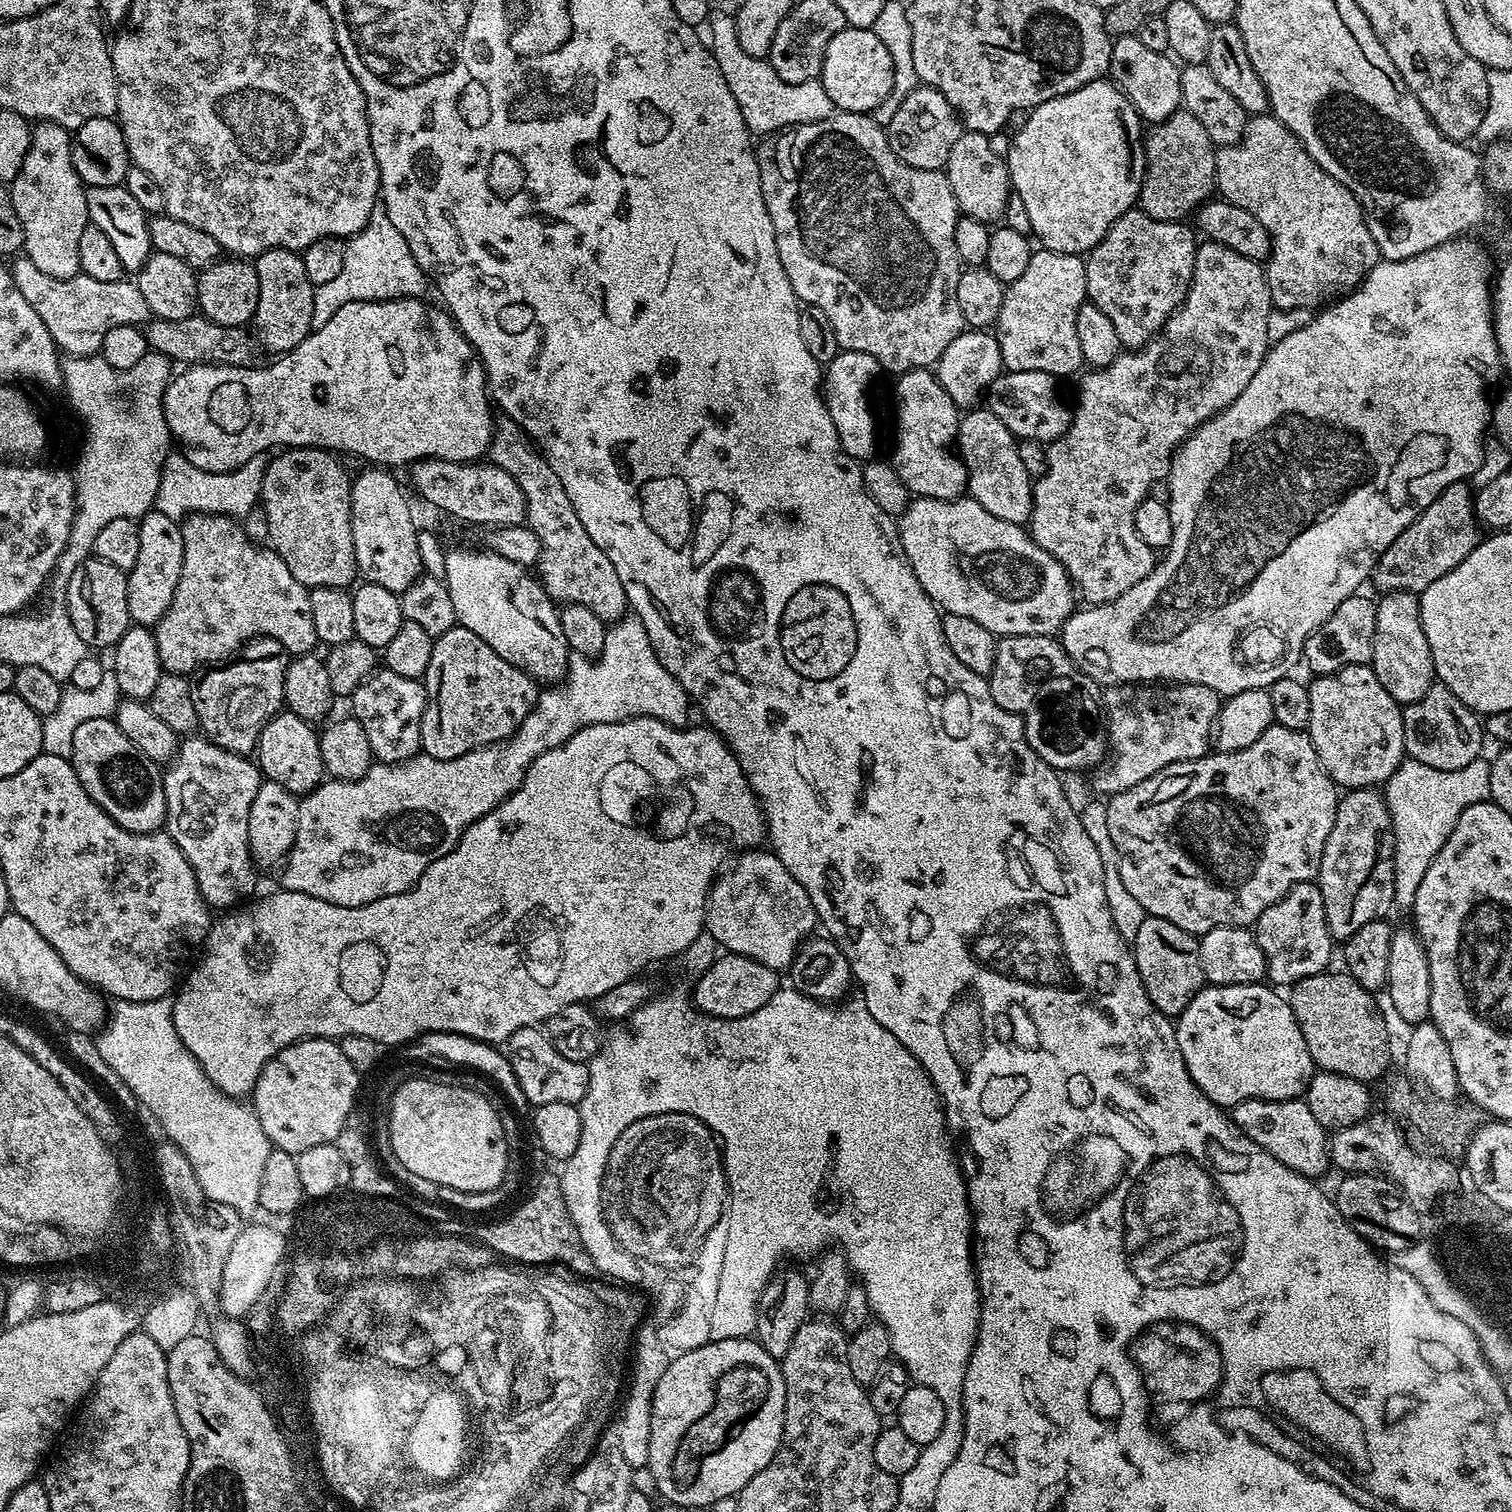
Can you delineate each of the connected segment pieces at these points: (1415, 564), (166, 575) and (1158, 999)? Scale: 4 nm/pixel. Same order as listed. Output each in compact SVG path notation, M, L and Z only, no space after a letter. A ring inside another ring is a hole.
M1467 483L1452 484L1413 524L1406 526L1394 542L1381 554L1380 560L1370 577L1371 583L1380 587L1381 593L1406 592L1422 593L1429 588L1442 574L1454 570L1462 558L1469 556L1476 549L1482 539L1482 532L1478 527L1474 492Z
M155 510L144 513L138 523L138 562L128 573L128 618L136 626L155 626L166 614L182 574L184 530L177 521Z
M1145 915L1130 947L1136 958L1136 969L1152 1005L1163 1016L1179 1018L1206 984L1200 961L1199 939L1193 933L1182 930L1182 926L1166 922L1166 918Z

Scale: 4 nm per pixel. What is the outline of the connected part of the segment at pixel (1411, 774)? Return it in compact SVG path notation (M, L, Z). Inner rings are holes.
M1405 758L1383 785L1382 795L1394 834L1394 904L1397 909L1408 910L1418 894L1418 886L1422 886L1422 878L1426 878L1426 870L1430 870L1430 862L1434 862L1446 838L1450 838L1450 830L1454 830L1462 810L1489 799L1490 764L1487 759L1477 758L1462 766L1462 770L1434 770L1434 766Z

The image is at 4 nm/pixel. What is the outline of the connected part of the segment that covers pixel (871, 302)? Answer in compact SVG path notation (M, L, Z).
M836 110L825 120L799 125L793 132L796 133L789 138L785 152L783 142L776 140L772 148L759 149L758 159L762 198L766 202L770 222L774 222L778 258L782 258L782 270L786 270L786 278L790 278L794 294L805 305L813 304L826 313L843 351L858 350L862 354L870 354L870 358L880 363L885 373L899 374L911 368L931 369L942 350L946 350L946 346L950 346L950 342L954 342L954 338L958 338L958 334L966 328L962 310L958 310L958 278L962 265L958 258L958 246L954 246L954 226L962 213L954 198L954 190L950 190L947 171L938 168L922 170L899 160L890 146L885 125L872 114Z

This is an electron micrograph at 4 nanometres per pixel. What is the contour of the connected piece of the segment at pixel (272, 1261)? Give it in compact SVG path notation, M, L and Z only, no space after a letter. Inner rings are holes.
M264 1224L245 1225L224 1263L224 1273L222 1273L222 1284L220 1294L221 1311L231 1316L242 1316L245 1310L252 1310L256 1305L266 1301L283 1289L284 1280L277 1275L281 1272L280 1265L283 1264L286 1256L286 1236L278 1228L272 1228Z

